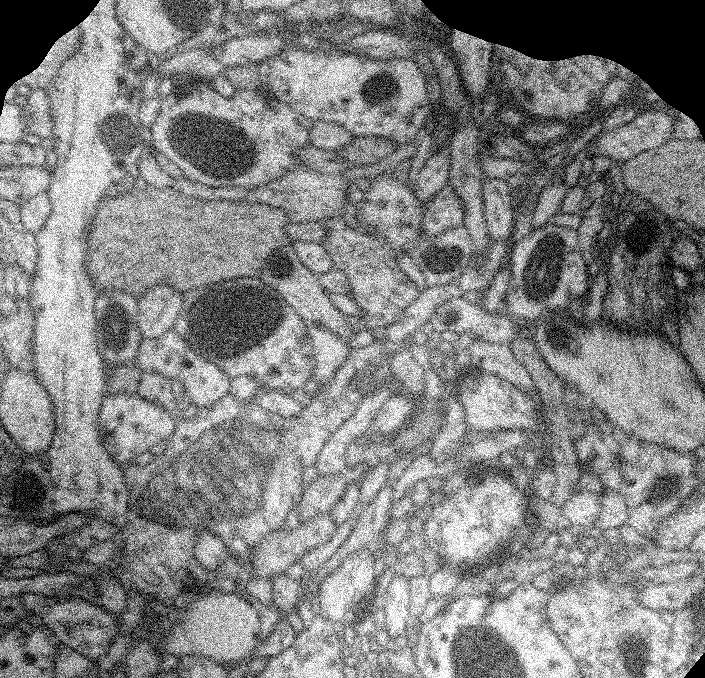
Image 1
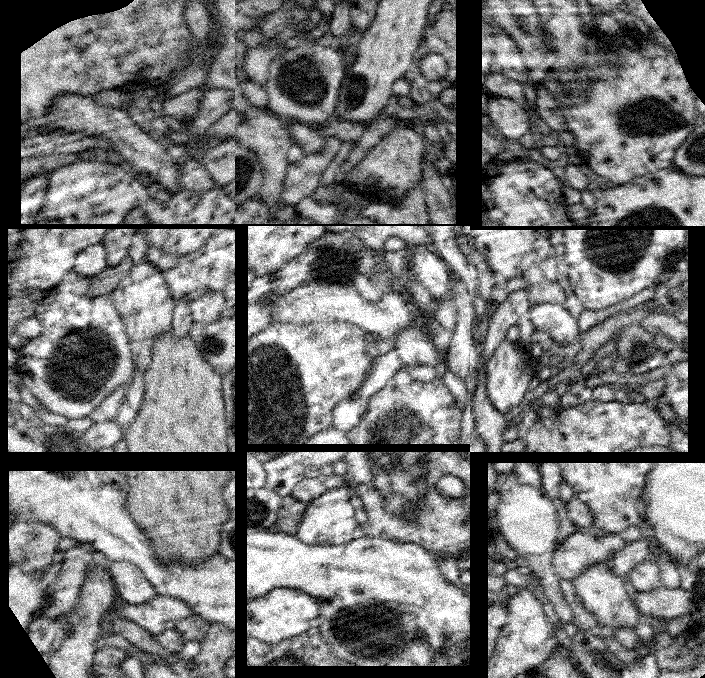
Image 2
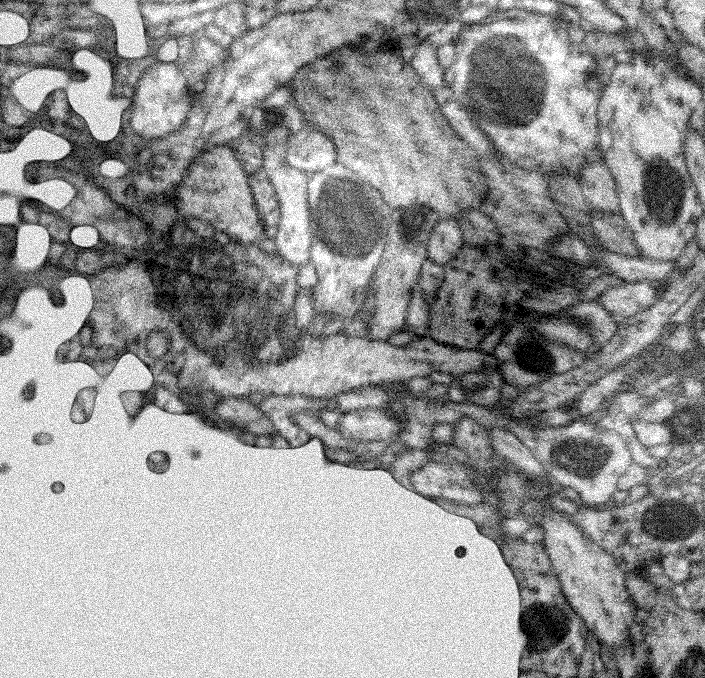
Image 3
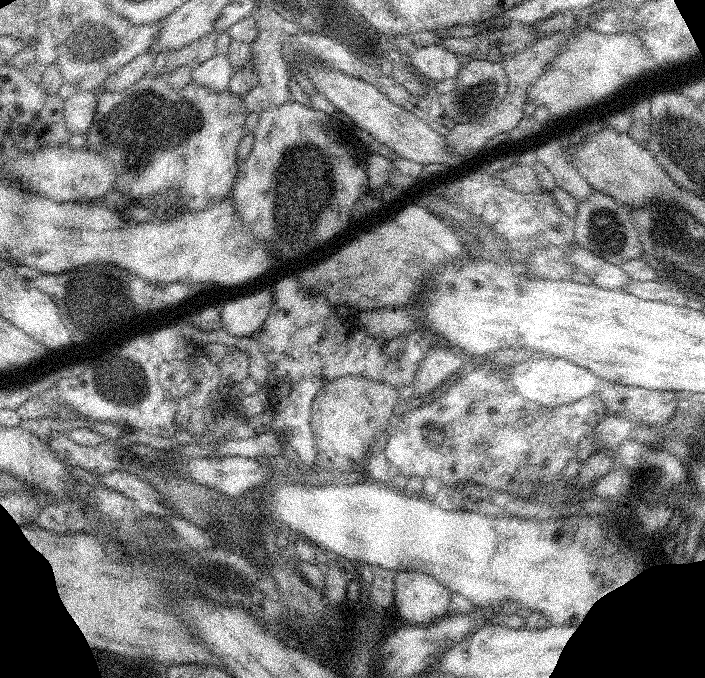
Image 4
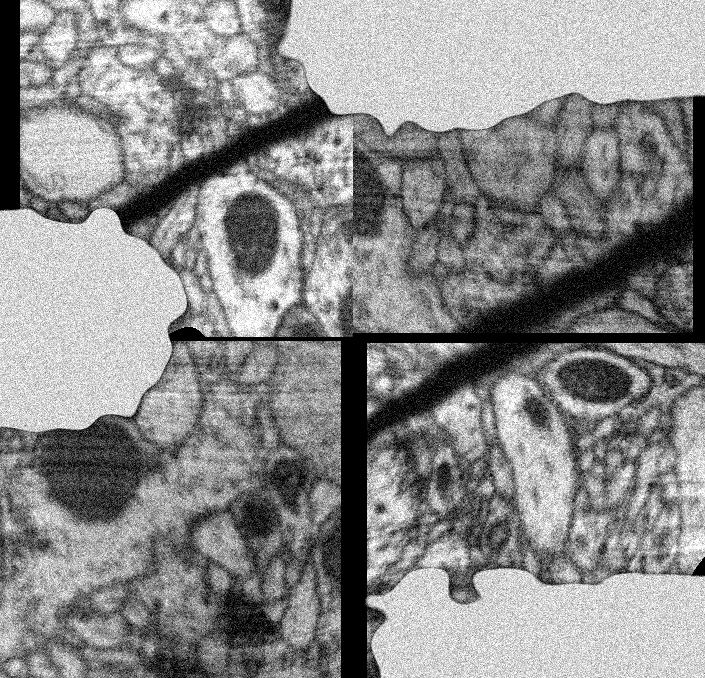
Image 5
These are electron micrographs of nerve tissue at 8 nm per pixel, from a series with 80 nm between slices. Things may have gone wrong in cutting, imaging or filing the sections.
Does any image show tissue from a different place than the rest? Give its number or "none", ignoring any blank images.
4

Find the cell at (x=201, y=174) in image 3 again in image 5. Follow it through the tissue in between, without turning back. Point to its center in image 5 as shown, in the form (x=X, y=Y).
(x=223, y=543)

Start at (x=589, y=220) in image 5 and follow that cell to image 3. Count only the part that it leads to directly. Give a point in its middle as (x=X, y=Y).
(x=616, y=234)

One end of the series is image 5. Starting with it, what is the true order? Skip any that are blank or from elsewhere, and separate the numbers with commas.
5, 2, 1, 3

